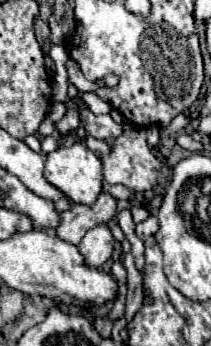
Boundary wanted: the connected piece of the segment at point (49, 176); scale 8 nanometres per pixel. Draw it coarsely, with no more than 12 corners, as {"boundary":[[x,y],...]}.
{"boundary":[[84,143],[46,157],[44,177],[72,203],[92,205],[102,163]]}

